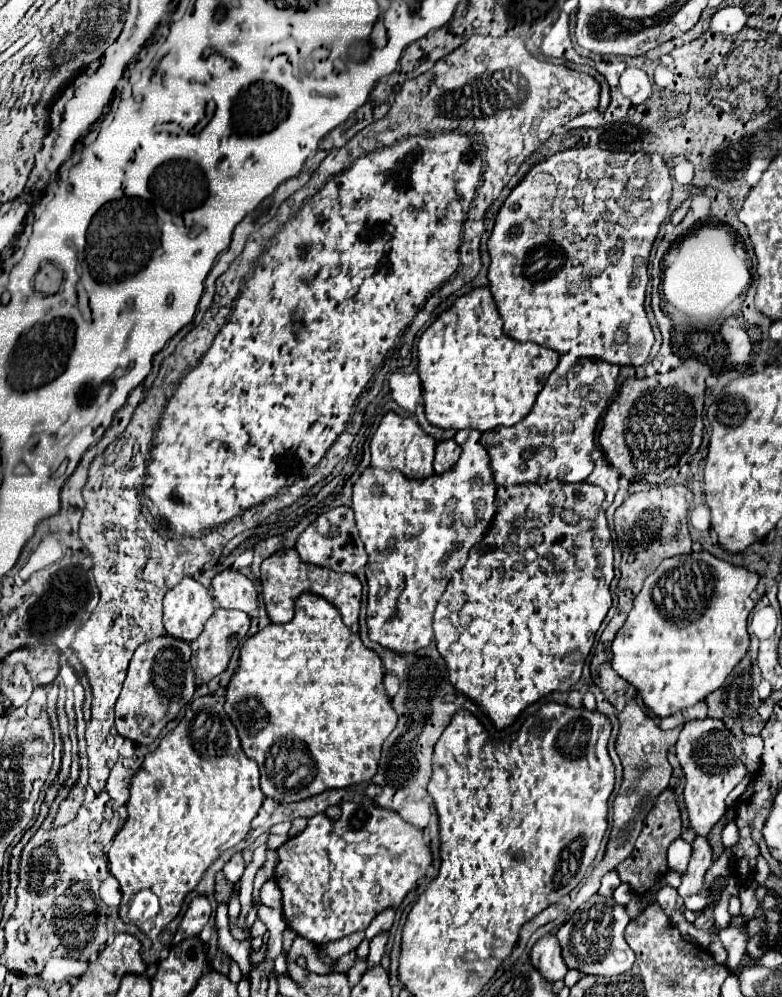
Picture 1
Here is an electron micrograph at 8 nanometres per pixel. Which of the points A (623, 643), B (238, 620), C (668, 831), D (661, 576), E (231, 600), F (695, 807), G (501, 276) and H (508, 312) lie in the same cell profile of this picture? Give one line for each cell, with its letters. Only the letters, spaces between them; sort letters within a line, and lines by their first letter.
A D
B
C
E
F
G H

